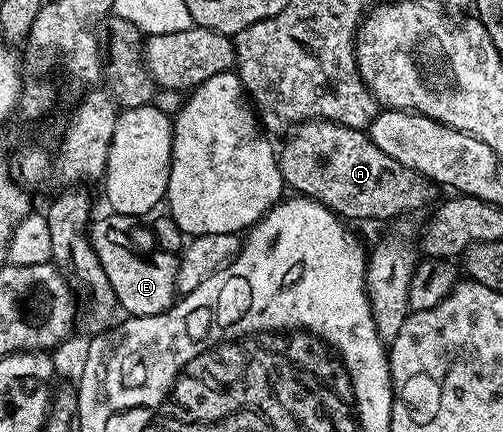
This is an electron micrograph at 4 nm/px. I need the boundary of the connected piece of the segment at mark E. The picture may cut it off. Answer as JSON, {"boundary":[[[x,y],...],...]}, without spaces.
{"boundary":[[[112,212],[106,216],[90,226],[89,236],[101,267],[105,267],[105,275],[109,275],[120,310],[132,317],[152,317],[164,313],[177,300],[175,276],[179,270],[179,257],[158,248],[150,228],[143,226],[142,229],[136,218]]]}

